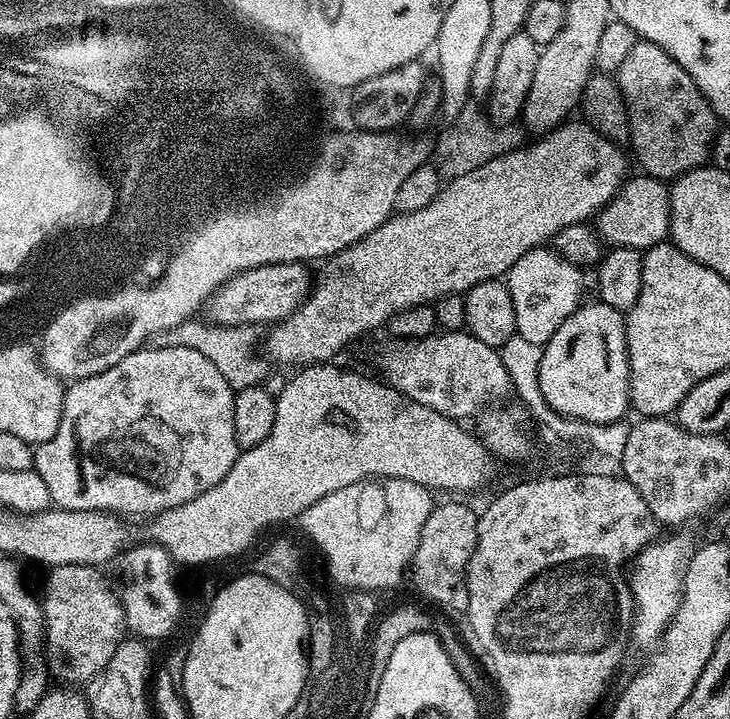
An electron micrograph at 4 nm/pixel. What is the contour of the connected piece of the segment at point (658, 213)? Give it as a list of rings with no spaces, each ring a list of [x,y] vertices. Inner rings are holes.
[[[639,175],[625,179],[616,197],[598,213],[598,231],[605,245],[647,250],[669,239],[672,226],[669,185],[654,176]]]

